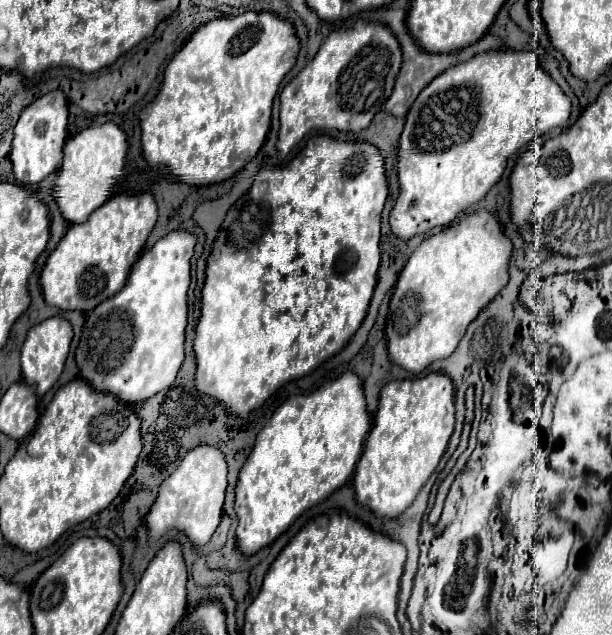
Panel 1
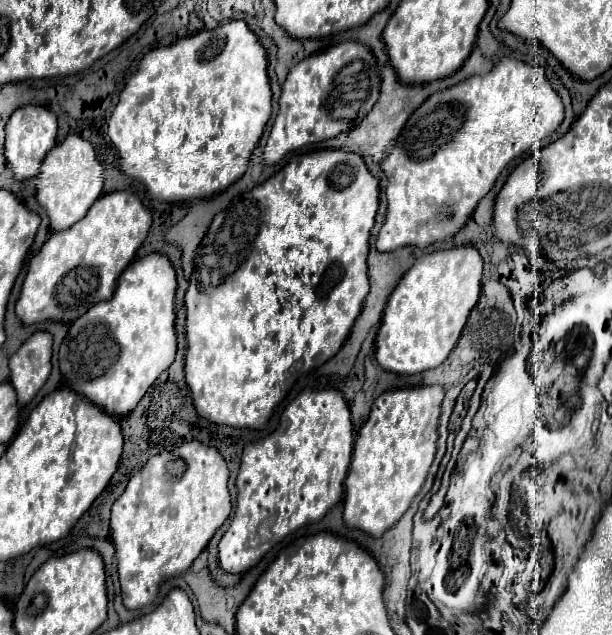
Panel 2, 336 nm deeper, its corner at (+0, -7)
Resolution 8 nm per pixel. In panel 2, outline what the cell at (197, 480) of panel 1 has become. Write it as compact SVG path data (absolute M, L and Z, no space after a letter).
M188 441L172 451L162 451L130 477L124 493L114 501L110 513L110 541L116 549L122 603L126 609L140 609L158 597L158 587L168 577L184 573L208 545L216 529L232 511L228 491L228 467L222 455L200 441Z

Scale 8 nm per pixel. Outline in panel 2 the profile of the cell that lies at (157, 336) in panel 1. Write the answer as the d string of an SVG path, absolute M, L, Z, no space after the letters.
M150 253L144 259L132 261L118 279L112 299L96 303L86 315L76 319L66 339L60 345L60 373L66 387L84 395L96 403L108 415L120 417L132 411L144 397L144 391L166 371L176 355L176 333L174 333L174 295L176 295L176 273L172 263L162 253Z

